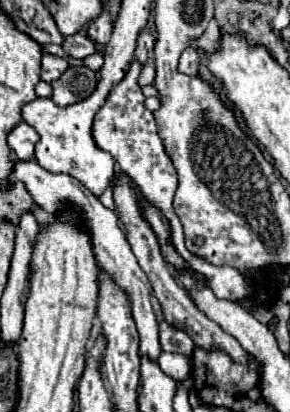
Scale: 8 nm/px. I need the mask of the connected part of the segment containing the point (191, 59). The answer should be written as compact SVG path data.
M196 47L184 49L184 53L180 57L178 71L186 73L186 75L196 75L198 73L198 65L200 65L200 53L198 53L198 49Z

